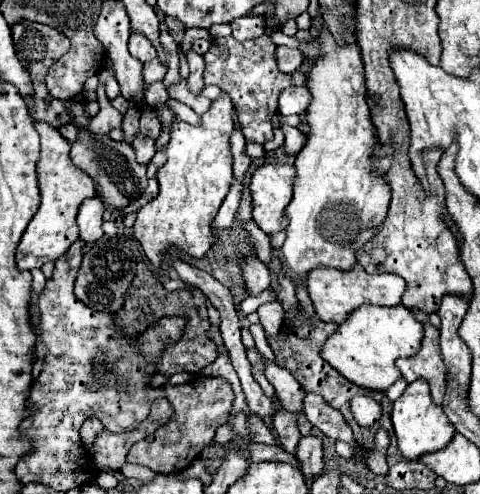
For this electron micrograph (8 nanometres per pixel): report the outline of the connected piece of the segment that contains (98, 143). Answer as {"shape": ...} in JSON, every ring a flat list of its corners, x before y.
{"shape":[[68,100,68,112,72,116,72,124,78,126,78,138,72,142,72,150,70,150,70,158,72,162,82,168,94,182,96,182,96,190,98,190,98,198,114,208,114,210,124,210,136,196,140,196,148,184,146,178,146,166,142,166,136,160,134,148,126,142,114,142,110,136,92,136,88,132,88,124,90,124,90,114,86,112,84,104,80,100]]}

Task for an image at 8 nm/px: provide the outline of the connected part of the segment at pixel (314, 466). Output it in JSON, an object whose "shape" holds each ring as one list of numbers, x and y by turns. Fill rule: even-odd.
{"shape":[[308,434,300,438,300,444,296,448,296,458,302,464,302,472,306,478,318,476,324,470,324,460,322,460,322,438]]}

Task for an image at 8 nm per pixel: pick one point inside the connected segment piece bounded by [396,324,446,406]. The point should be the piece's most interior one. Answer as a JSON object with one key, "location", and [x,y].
{"location":[427,364]}

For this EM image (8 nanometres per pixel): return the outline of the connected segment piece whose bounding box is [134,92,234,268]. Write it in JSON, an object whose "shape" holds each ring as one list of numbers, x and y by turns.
{"shape":[[222,92,218,100,212,100,210,110,202,114,202,122,198,126,190,126,182,120,172,124,170,142,164,148,166,164,160,166,156,174,160,192,138,210,138,218,134,222,134,238,142,244,146,256,156,268,160,268,170,246,176,246,194,258,202,258,216,242,210,224,218,214,232,182,232,112,234,108,230,96]]}

